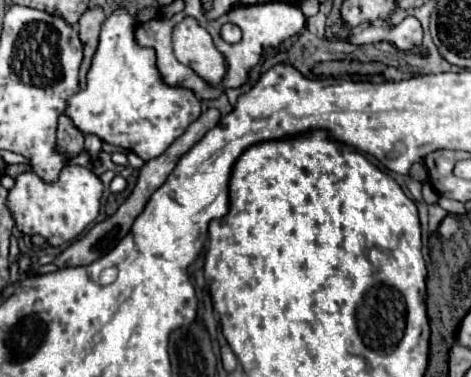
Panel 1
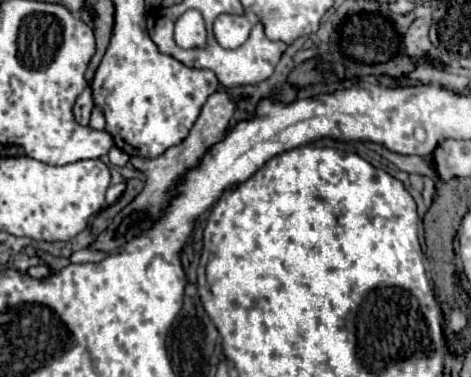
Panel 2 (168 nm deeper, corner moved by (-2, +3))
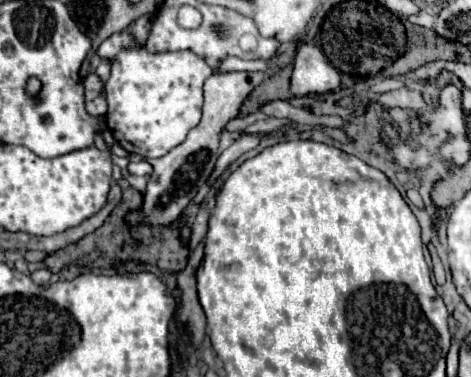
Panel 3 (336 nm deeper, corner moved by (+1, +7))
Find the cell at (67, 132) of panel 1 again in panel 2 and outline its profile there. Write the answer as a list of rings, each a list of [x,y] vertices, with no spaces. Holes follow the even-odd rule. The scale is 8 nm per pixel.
[[[87,86],[87,88],[81,92],[81,96],[77,98],[77,102],[75,102],[75,108],[73,108],[75,120],[77,120],[79,124],[89,124],[91,110],[93,110],[93,92],[91,92],[91,86]]]

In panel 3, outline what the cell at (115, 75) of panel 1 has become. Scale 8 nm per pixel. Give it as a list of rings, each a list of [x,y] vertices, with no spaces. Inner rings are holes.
[[[124,30],[112,34],[98,48],[98,56],[110,62],[110,78],[106,82],[106,126],[114,140],[130,154],[160,158],[184,142],[186,134],[200,122],[202,86],[212,68],[194,52],[160,52],[152,54],[136,38]]]

